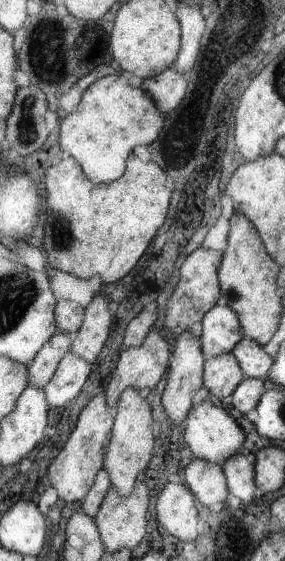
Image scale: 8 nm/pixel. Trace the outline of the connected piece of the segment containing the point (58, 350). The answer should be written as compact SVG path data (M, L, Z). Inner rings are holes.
M58 332L44 348L42 352L28 364L28 372L30 372L30 384L34 388L44 390L52 378L58 372L60 362L64 360L64 356L68 356L72 352L72 344L74 344L74 336L72 334L62 334Z

